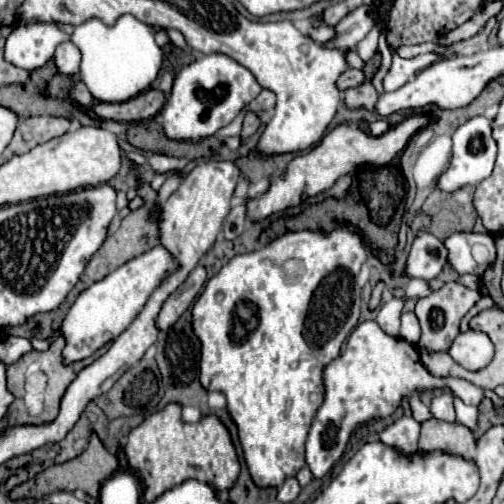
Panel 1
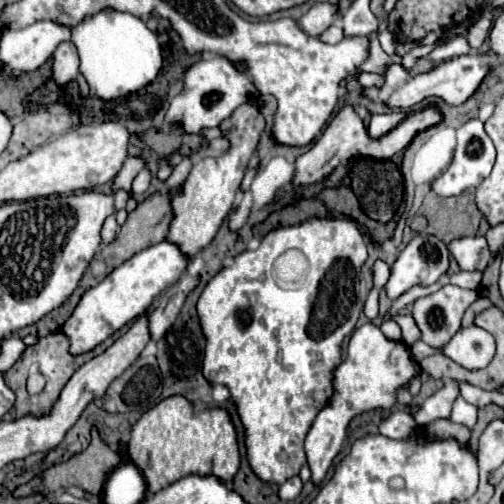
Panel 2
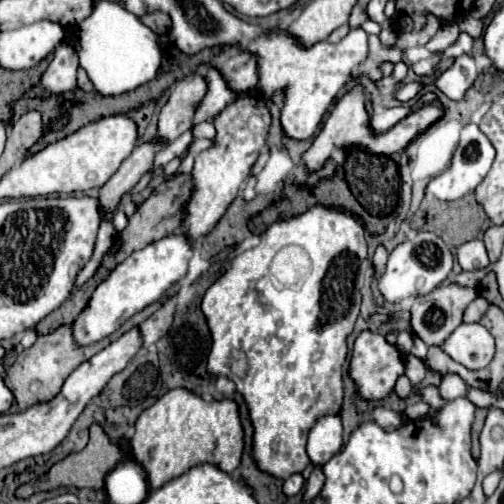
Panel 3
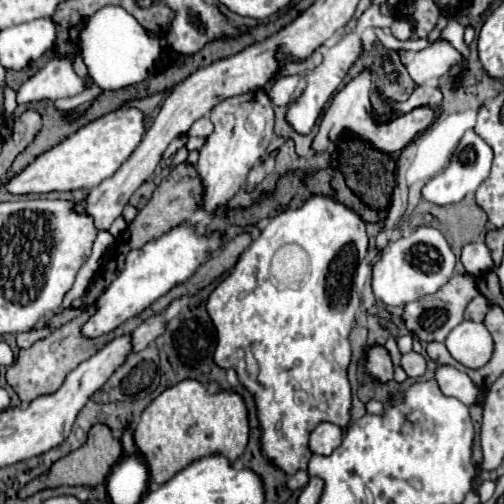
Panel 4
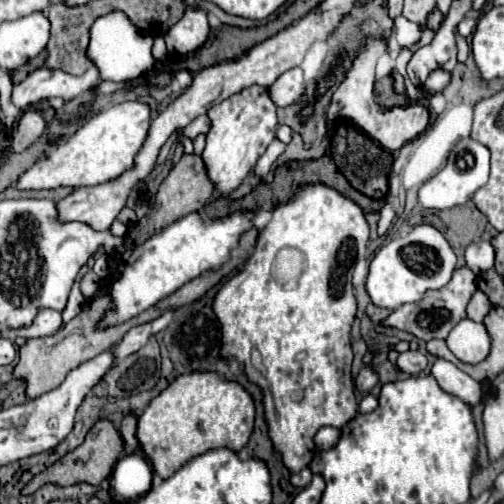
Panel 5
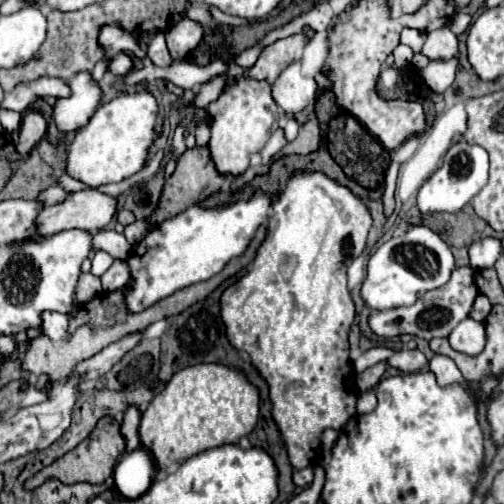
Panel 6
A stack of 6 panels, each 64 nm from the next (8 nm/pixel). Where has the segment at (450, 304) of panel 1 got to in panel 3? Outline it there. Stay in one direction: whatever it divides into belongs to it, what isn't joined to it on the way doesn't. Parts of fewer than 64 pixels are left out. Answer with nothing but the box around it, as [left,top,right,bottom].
[410,284,478,346]

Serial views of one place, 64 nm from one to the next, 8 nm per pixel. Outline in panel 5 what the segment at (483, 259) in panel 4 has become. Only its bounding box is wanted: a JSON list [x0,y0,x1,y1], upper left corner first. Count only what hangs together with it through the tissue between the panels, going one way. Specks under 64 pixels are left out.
[466,242,494,272]

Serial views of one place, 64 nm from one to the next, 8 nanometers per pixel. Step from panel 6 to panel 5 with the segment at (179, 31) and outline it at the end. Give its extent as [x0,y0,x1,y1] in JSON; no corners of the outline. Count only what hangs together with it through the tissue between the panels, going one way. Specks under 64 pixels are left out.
[164,4,210,56]

